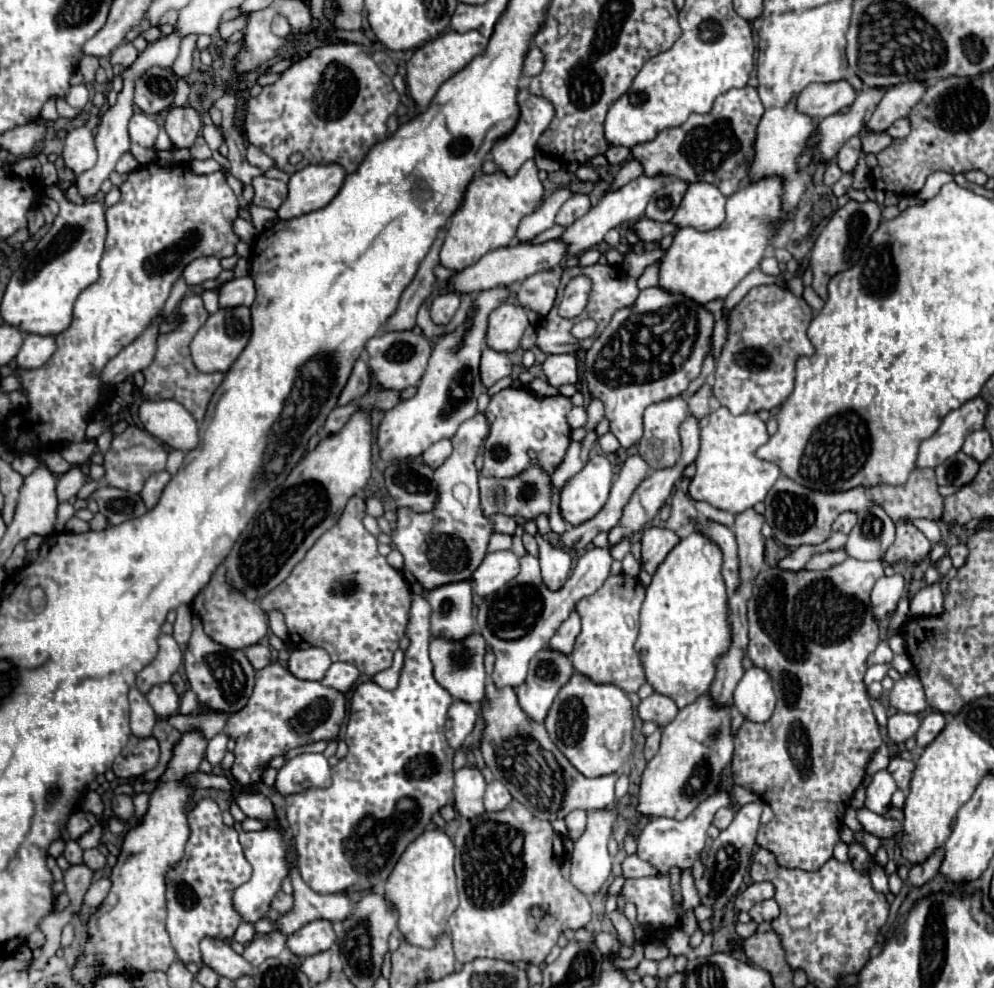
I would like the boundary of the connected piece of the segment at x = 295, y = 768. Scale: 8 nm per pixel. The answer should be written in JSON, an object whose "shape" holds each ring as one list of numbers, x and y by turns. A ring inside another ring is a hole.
{"shape":[[301,753,279,769,275,787,281,795,291,795,307,787,325,787,329,779,331,767,323,753]]}

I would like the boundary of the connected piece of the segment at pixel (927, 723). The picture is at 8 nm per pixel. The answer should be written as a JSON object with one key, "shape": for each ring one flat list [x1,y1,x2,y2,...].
{"shape":[[929,713,923,721,921,721,921,725,919,725,919,731,917,731,917,735,915,735,915,739,917,739,917,747,927,747,937,735,939,735,939,731,945,727,945,715,943,713]]}

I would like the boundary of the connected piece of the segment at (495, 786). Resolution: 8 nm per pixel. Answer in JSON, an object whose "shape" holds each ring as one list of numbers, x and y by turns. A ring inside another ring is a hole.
{"shape":[[495,779,487,785,487,791,485,791,485,809,487,811,501,811,511,801,513,801,513,797,511,797,511,793,507,791,507,787,503,783,499,783]]}

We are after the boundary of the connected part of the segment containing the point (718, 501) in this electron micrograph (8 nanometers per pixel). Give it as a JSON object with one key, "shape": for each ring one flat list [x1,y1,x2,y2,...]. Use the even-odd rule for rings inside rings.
{"shape":[[719,407,717,411,713,411,707,423,703,423,701,427,701,449,695,459,697,473,691,479,689,495,733,515,763,501,767,491,781,477,779,465,763,461,755,455,757,449,767,443,767,439,769,433,757,413,733,415,727,407]]}

